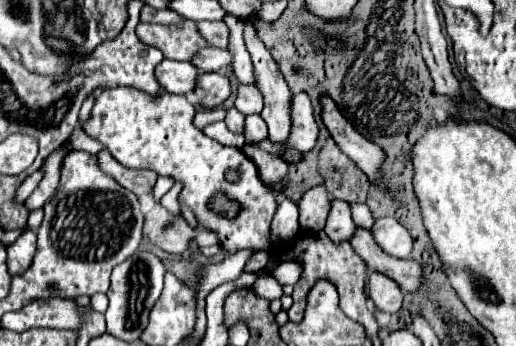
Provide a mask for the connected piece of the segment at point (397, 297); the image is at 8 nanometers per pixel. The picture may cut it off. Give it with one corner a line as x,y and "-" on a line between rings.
373,272
367,278
367,288
369,288
367,290
369,292
369,298
371,298
371,302
375,304
377,310
395,314
401,308
403,294
401,294
399,286
391,278
387,278
385,274

